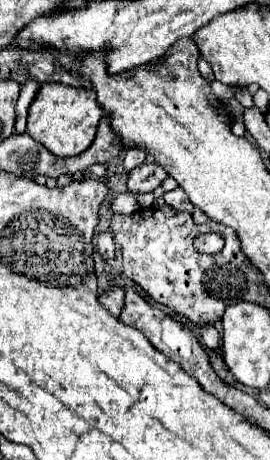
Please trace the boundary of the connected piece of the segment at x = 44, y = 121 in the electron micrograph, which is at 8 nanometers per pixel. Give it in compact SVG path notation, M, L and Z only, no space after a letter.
M42 83L28 109L28 135L40 141L56 157L74 157L90 147L94 141L102 109L96 103L92 89L70 87L62 83Z

